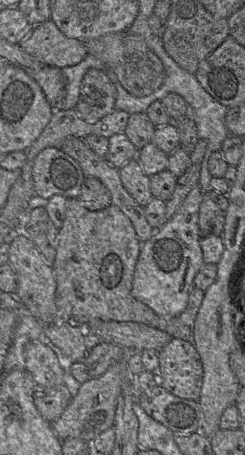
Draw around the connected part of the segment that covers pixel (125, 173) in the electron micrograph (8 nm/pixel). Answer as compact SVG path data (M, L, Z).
M134 158L119 168L121 182L136 202L145 207L153 198L150 177L145 174L139 161Z

